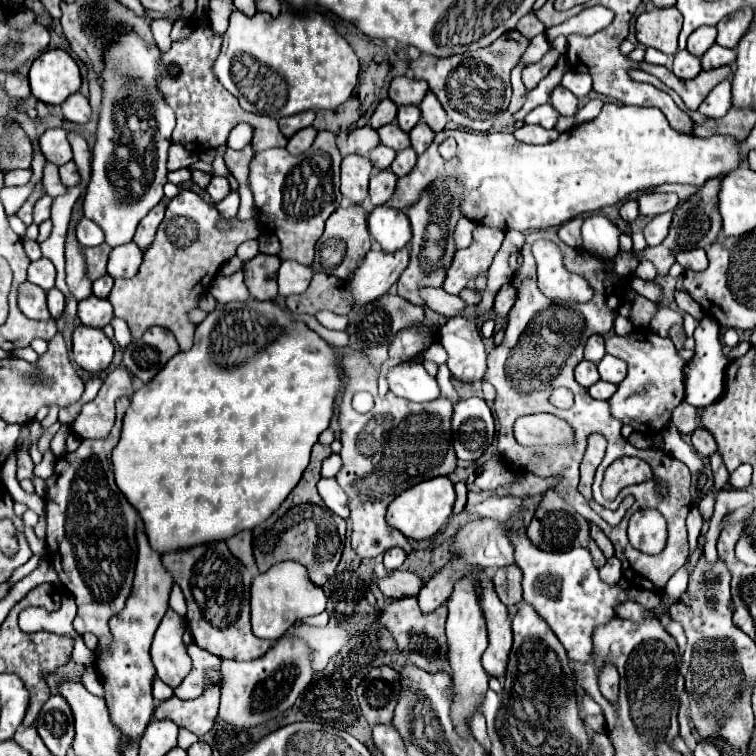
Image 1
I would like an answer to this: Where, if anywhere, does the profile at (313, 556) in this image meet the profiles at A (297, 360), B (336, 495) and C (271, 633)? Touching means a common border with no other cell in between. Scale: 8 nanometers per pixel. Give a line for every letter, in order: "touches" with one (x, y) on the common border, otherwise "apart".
A: touches (292, 489)
B: touches (325, 503)
C: touches (295, 561)

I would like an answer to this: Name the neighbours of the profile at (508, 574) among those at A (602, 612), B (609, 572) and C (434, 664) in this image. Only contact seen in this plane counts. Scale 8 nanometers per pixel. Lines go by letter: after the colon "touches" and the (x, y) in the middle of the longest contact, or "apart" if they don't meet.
A: touches (521, 581)
B: apart
C: apart

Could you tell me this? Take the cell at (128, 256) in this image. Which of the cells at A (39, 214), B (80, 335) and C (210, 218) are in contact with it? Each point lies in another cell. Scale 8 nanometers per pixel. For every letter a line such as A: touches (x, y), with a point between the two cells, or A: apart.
A: apart
B: apart
C: touches (136, 271)

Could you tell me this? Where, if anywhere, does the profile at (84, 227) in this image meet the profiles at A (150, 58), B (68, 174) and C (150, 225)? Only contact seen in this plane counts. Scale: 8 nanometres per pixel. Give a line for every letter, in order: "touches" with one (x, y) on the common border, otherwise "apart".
A: touches (96, 223)
B: apart
C: apart

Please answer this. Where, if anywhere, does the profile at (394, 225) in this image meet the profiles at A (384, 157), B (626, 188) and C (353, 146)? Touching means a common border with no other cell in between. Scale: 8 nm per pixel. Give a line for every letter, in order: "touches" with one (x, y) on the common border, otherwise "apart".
A: apart
B: touches (395, 207)
C: apart

